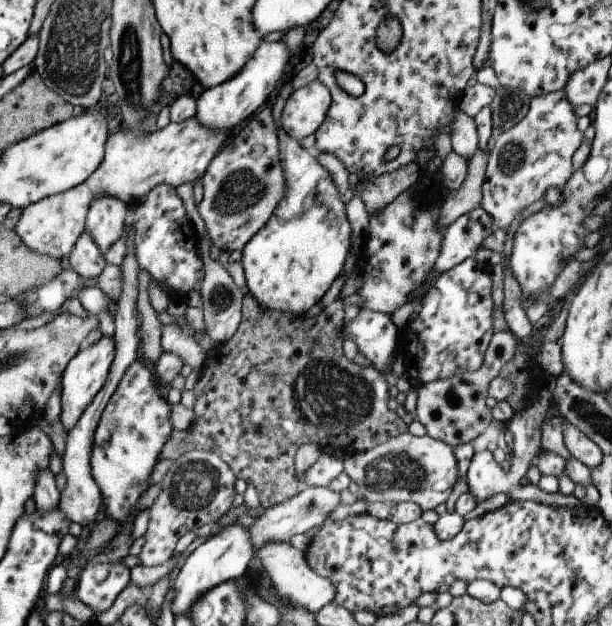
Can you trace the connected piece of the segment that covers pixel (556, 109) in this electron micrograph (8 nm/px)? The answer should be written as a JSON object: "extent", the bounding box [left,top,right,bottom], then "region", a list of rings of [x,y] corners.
{"extent":[480,89,583,228],"region":[[[562,89],[555,90],[530,98],[526,114],[521,121],[494,139],[493,147],[487,151],[488,160],[484,169],[480,206],[495,223],[495,227],[507,228],[518,211],[543,197],[547,187],[554,187],[560,193],[564,190],[565,182],[572,174],[571,155],[579,147],[583,136],[575,126],[576,120],[574,107],[568,102],[565,92]]]}

